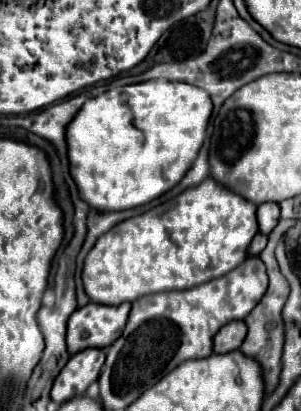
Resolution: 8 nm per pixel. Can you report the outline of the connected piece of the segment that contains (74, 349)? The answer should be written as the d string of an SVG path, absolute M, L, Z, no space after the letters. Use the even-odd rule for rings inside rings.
M89 302L83 308L77 308L71 318L69 318L69 326L67 326L67 348L69 354L77 354L85 348L105 348L109 344L113 344L125 324L127 324L127 316L129 316L131 304L119 304L115 306L105 306L105 304L95 304Z

